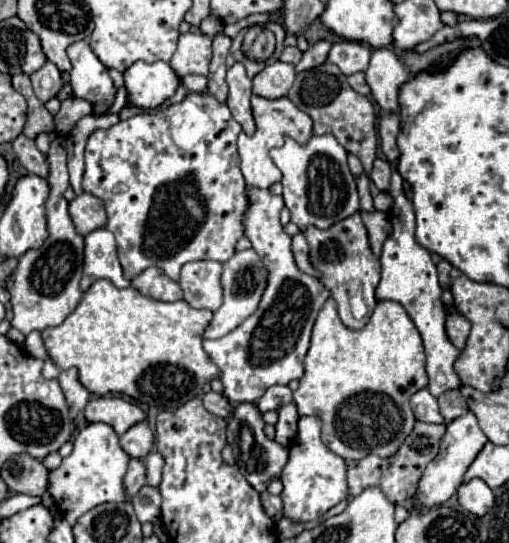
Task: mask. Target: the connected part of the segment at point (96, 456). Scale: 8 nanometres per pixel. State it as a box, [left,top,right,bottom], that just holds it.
[48,422,130,526]

